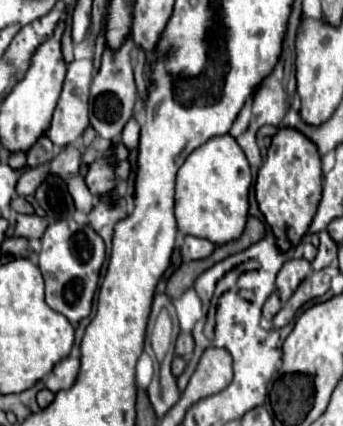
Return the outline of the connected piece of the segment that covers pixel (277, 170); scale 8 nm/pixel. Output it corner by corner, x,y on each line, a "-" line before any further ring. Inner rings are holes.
279,127
279,131
273,135
267,159
259,169
255,193
259,209
265,215
265,221
271,225
281,251
295,247
307,233
311,219
317,211
317,203
321,199
321,191
323,191
323,175
317,145
297,129

